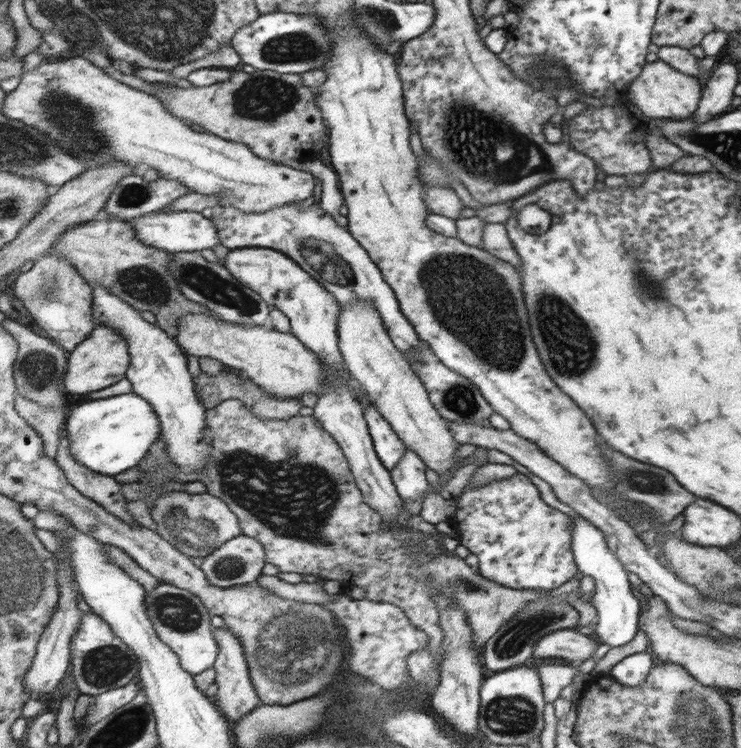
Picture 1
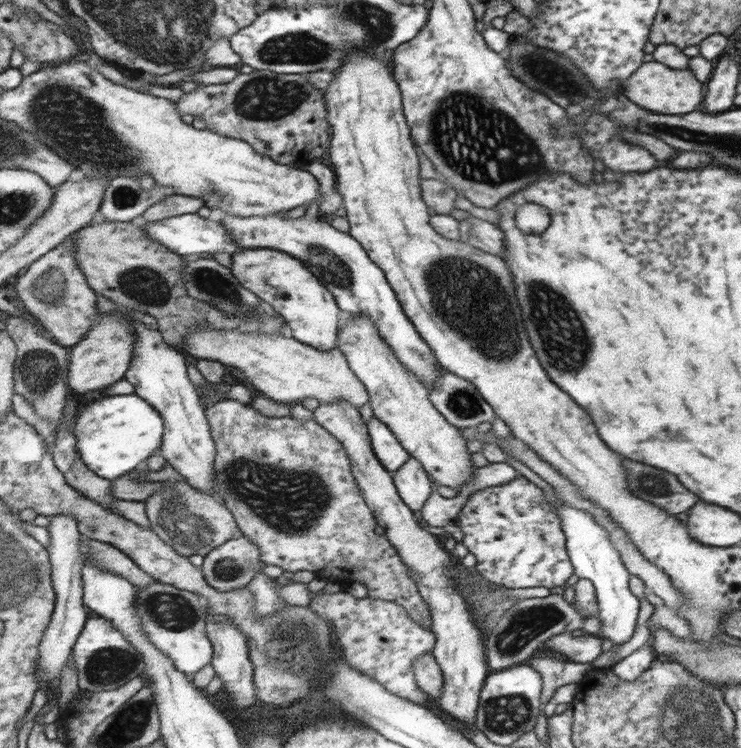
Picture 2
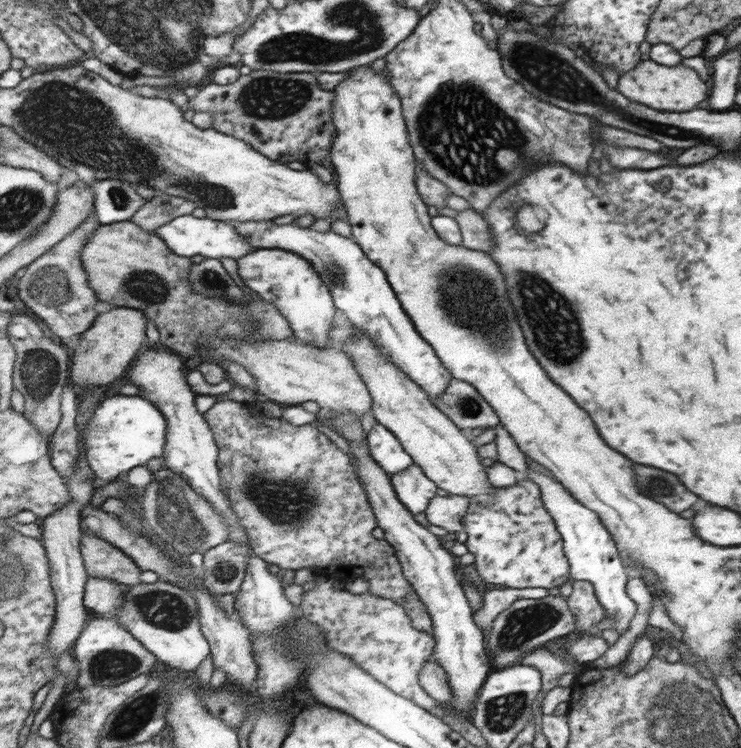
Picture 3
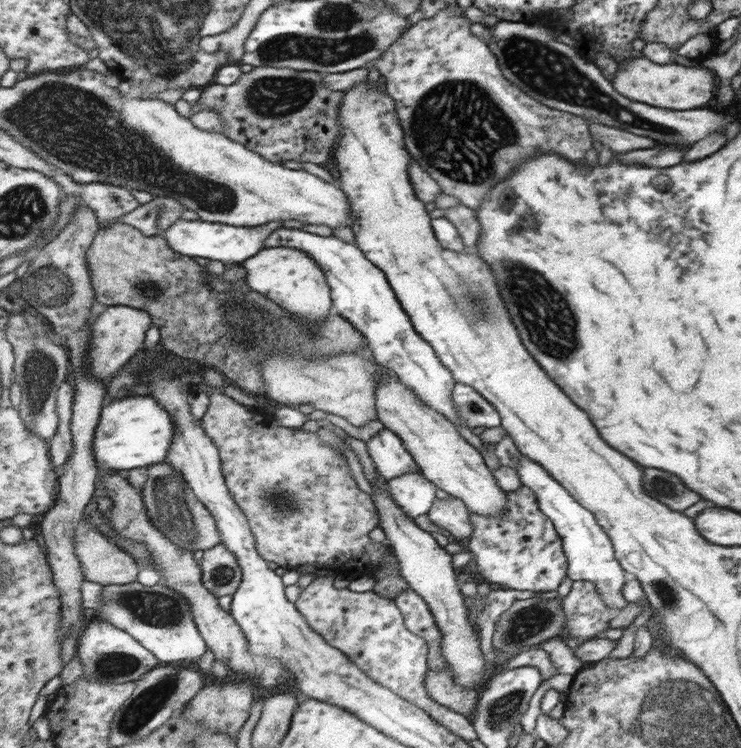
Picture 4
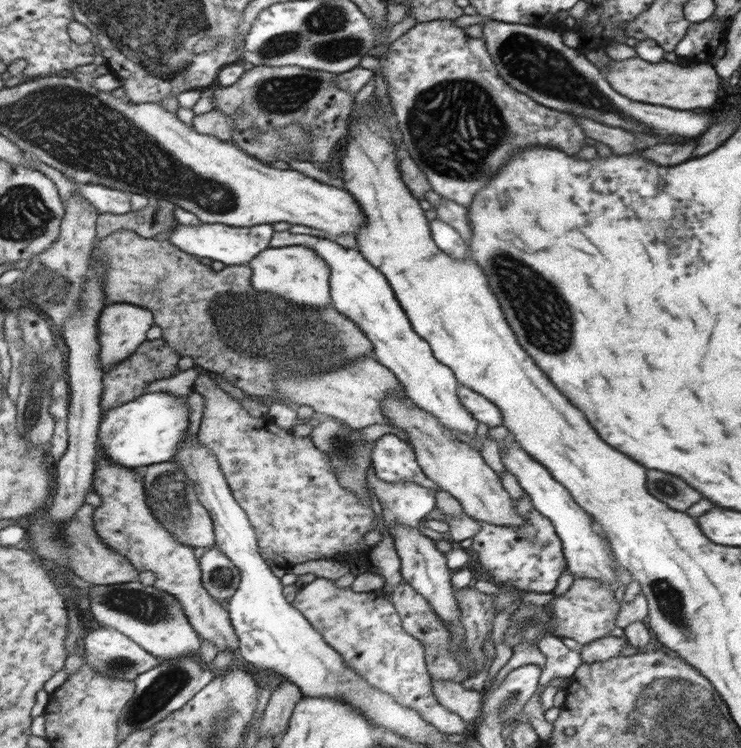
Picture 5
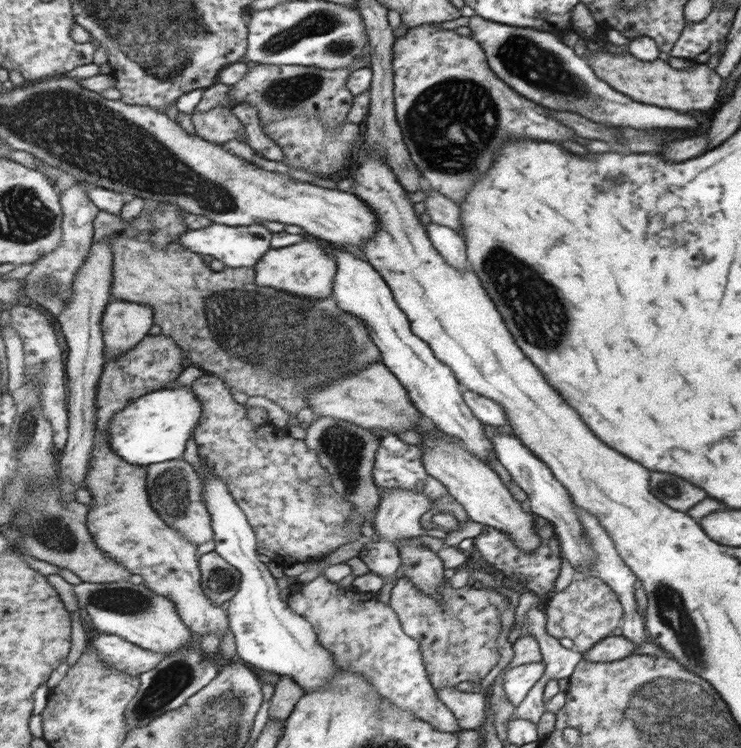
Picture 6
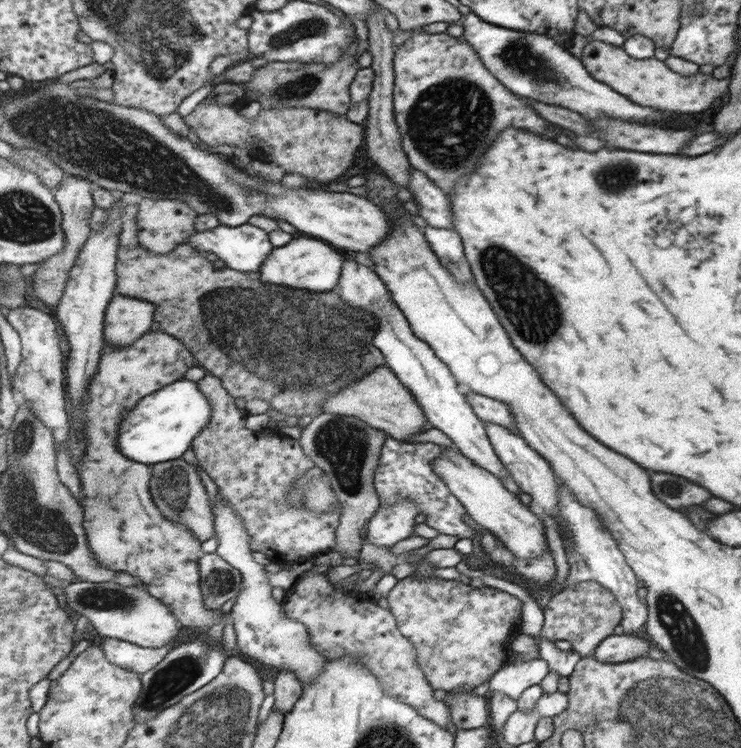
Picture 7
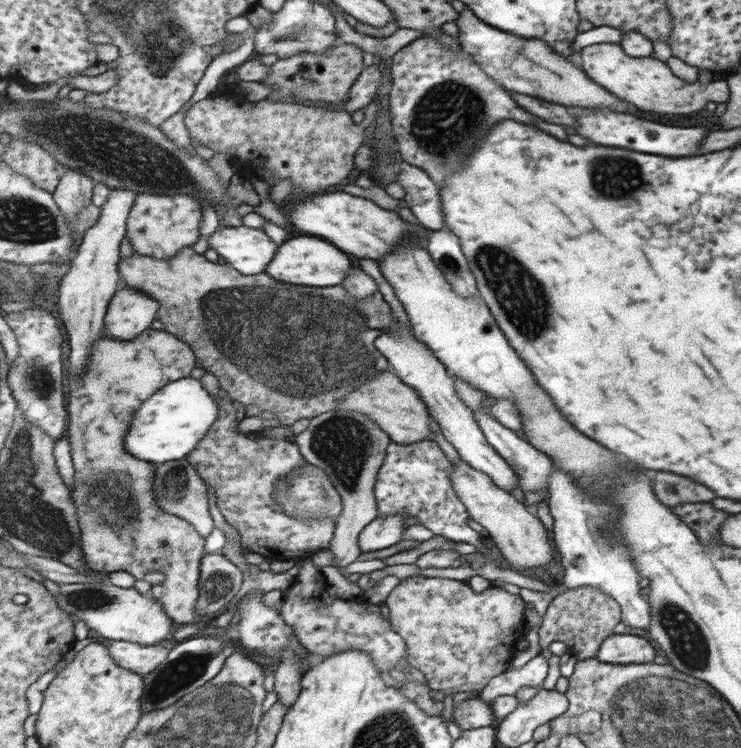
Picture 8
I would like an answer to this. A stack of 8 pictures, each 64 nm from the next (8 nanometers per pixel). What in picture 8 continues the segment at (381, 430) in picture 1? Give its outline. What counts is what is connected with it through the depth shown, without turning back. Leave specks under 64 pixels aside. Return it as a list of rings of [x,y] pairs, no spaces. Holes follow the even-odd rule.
[[[432,440],[414,444],[388,444],[384,465],[378,470],[375,498],[378,506],[377,517],[386,515],[408,515],[418,521],[418,525],[425,526],[435,535],[454,540],[454,542],[468,542],[486,550],[487,545],[479,537],[466,520],[470,518],[467,508],[459,500],[455,488],[452,488],[452,463],[447,460],[438,444]]]

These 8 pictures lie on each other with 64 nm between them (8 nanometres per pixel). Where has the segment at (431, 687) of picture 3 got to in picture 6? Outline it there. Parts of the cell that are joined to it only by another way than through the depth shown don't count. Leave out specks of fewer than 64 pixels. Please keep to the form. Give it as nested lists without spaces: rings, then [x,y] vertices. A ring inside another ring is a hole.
[[[456,686],[438,688],[438,698],[453,712],[461,729],[472,730],[484,726],[488,713],[487,694],[459,691]]]

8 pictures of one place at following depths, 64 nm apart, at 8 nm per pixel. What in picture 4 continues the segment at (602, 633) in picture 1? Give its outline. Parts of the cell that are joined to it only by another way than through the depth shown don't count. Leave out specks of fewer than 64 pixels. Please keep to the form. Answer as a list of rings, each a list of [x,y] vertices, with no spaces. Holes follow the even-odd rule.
[[[522,455],[515,470],[520,476],[521,485],[534,491],[540,511],[555,523],[560,538],[563,538],[563,550],[568,557],[568,577],[572,581],[592,582],[610,608],[617,612],[624,608],[628,600],[622,596],[622,590],[630,576],[616,560],[610,537],[596,522],[594,514],[583,508],[540,464]]]

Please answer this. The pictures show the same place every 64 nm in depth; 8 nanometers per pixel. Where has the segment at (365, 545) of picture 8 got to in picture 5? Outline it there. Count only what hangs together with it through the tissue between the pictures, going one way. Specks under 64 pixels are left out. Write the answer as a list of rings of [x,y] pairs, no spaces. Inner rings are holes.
[[[370,463],[366,480],[382,505],[382,528],[387,531],[395,525],[411,526],[432,540],[443,539],[442,534],[429,527],[420,527],[420,521],[436,508],[435,493],[416,483],[388,483],[376,477]]]

